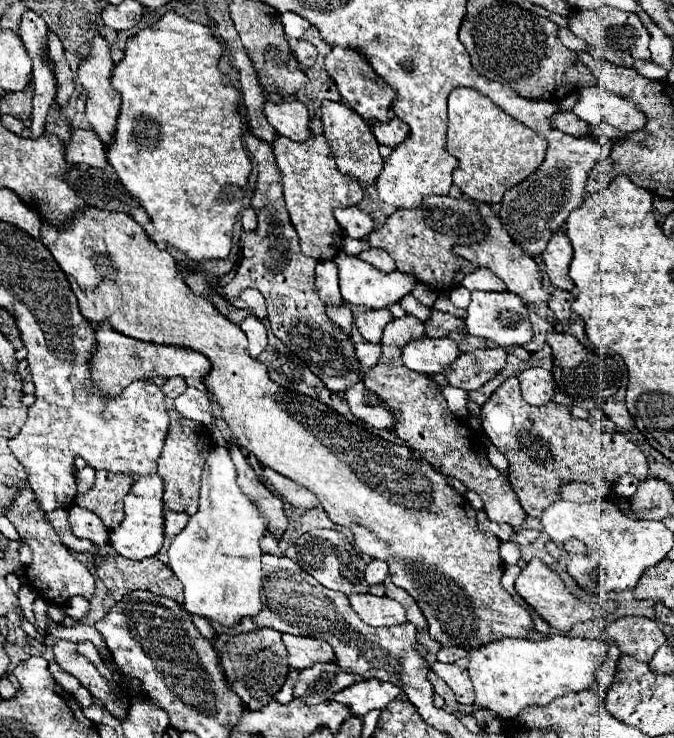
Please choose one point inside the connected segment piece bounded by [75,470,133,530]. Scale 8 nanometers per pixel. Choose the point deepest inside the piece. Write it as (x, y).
(106, 497)

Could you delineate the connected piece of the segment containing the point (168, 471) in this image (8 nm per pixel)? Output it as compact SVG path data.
M169 410L169 432L165 438L165 446L161 450L157 472L163 478L165 492L163 502L173 512L185 512L193 516L197 512L197 496L199 496L199 478L205 464L207 454L213 450L213 438L207 426L183 418L179 412Z

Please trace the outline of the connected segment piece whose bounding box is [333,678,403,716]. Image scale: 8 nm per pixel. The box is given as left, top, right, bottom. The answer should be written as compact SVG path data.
M371 678L371 680L357 680L343 692L335 694L333 700L351 706L353 716L365 716L369 710L383 710L389 702L397 700L401 692L403 692L401 686Z

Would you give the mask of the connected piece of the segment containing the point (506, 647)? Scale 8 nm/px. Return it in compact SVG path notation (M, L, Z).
M553 636L539 642L503 638L479 646L471 652L467 666L475 688L475 704L509 720L527 706L545 706L563 694L587 690L595 682L595 670L599 662L603 662L605 652L605 642L565 636Z

